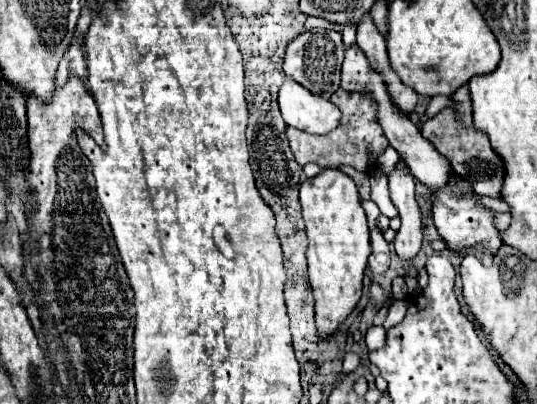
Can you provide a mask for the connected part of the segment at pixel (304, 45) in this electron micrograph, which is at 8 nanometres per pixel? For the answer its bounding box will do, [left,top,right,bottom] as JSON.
[283,30,345,98]

